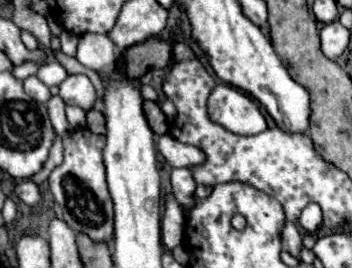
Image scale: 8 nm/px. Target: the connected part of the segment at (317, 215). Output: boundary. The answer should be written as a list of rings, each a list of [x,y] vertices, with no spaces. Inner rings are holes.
[[[314,203],[306,205],[304,211],[302,211],[302,219],[300,219],[298,223],[300,223],[300,227],[304,227],[308,233],[316,233],[316,231],[320,229],[320,225],[322,225],[322,211],[320,211],[320,207],[314,205]]]

